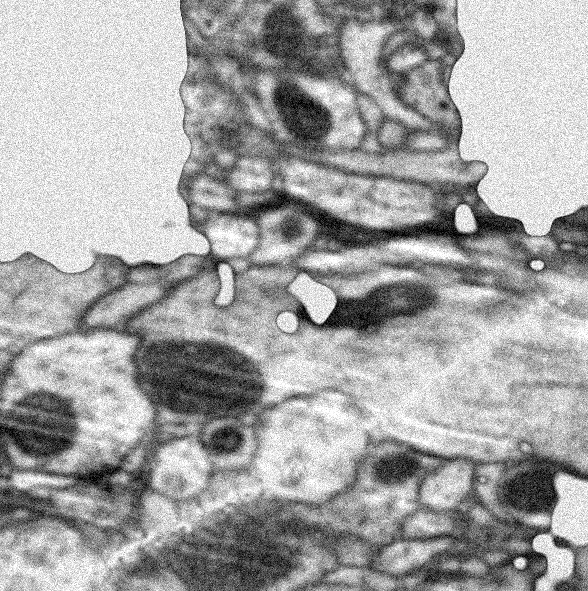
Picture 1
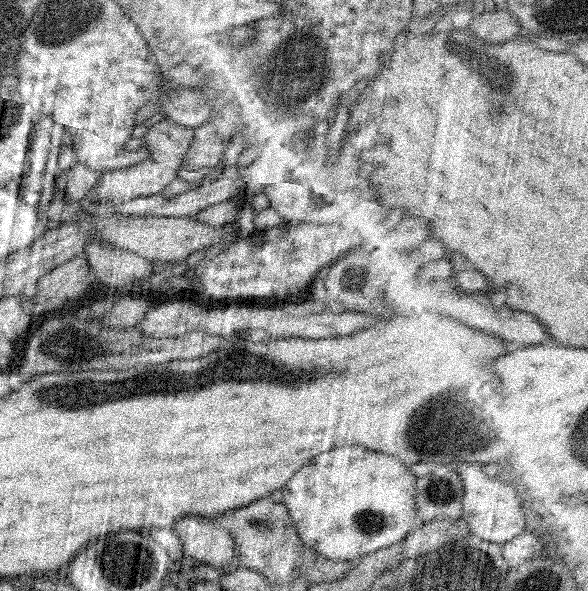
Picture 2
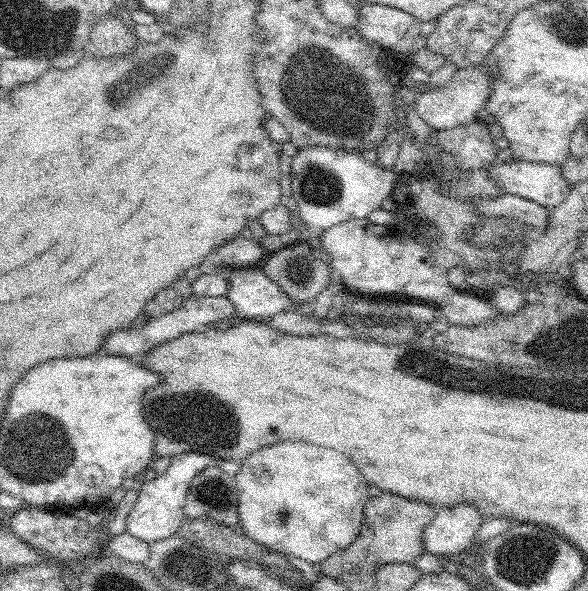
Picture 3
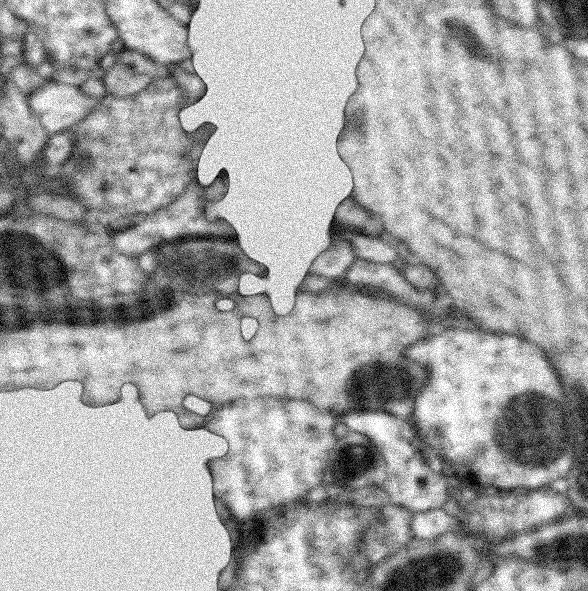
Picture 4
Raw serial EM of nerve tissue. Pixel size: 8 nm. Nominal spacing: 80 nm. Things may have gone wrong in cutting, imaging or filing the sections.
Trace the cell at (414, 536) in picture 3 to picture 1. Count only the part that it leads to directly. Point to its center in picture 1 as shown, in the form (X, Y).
(227, 552)

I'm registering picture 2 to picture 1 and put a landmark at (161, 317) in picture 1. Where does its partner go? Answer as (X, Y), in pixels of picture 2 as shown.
(482, 342)

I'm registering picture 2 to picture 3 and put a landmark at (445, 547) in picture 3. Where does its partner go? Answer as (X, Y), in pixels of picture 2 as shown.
(202, 551)

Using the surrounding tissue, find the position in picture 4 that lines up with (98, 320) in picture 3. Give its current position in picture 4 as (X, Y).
(491, 295)

